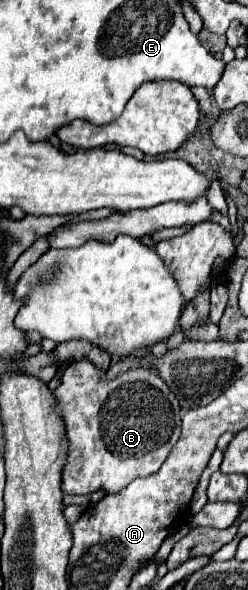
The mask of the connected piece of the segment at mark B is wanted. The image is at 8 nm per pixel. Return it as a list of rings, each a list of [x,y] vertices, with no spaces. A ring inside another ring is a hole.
[[[75,361],[65,369],[61,385],[53,391],[55,411],[59,413],[65,425],[65,435],[69,441],[67,461],[63,467],[65,483],[61,487],[71,495],[87,495],[97,489],[105,489],[107,493],[117,493],[135,477],[145,477],[155,473],[161,467],[161,463],[167,459],[169,451],[173,449],[181,433],[179,401],[155,369],[135,367],[107,383],[103,377],[105,373],[101,373],[93,363]]]

